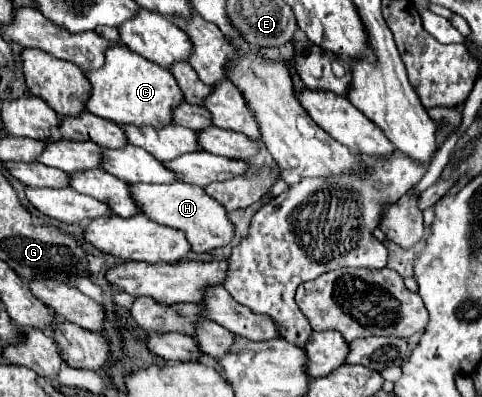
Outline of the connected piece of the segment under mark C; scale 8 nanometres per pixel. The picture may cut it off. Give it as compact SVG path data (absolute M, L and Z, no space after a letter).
M115 45L105 51L105 63L99 69L83 71L91 83L89 99L85 109L97 117L109 119L113 123L133 123L133 125L171 125L171 109L183 103L181 89L175 85L169 69L163 69L141 55L133 53L125 45Z

